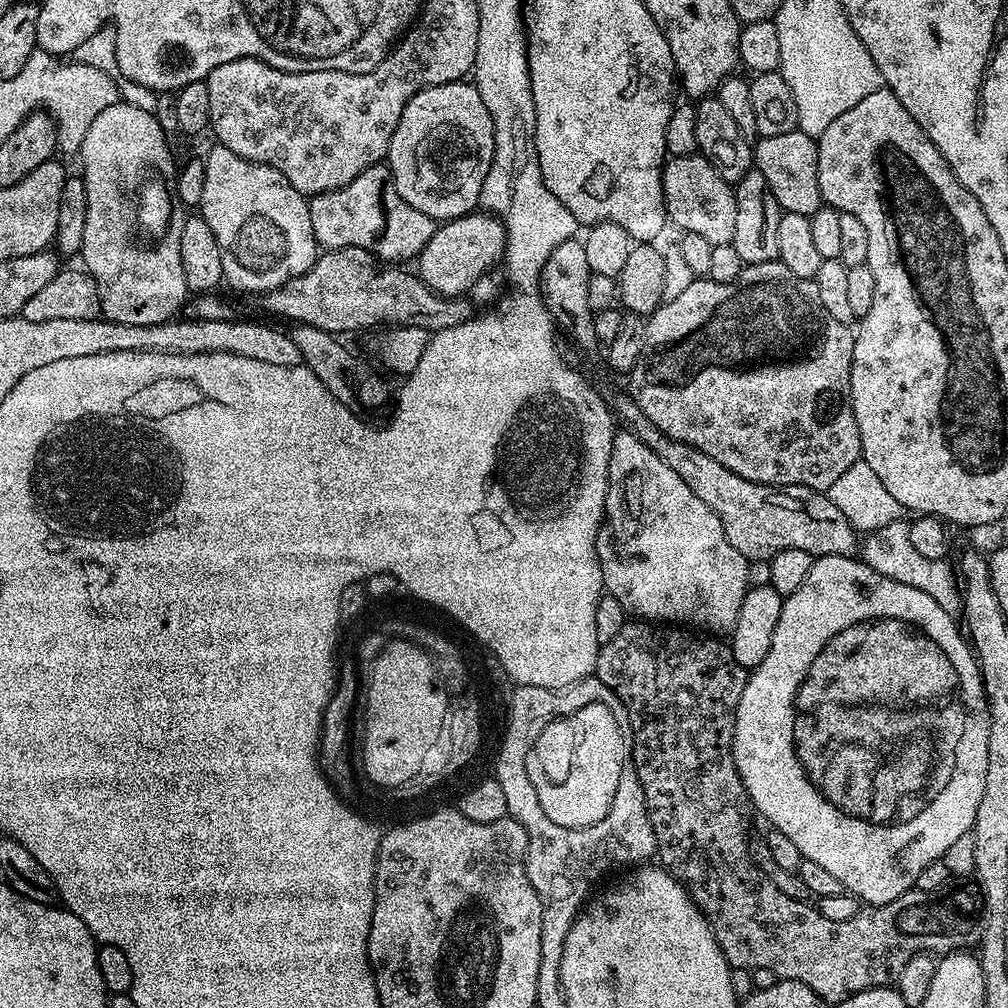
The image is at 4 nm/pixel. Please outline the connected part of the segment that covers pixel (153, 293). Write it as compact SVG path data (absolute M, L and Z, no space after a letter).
M119 102L106 107L90 125L86 136L82 139L78 159L80 159L79 171L84 177L86 186L86 234L82 238L82 246L79 255L84 256L83 267L89 276L94 278L98 286L98 298L100 299L100 316L106 320L122 322L130 326L154 326L155 324L166 324L177 315L176 312L189 299L190 293L186 286L186 274L182 274L182 226L186 219L186 212L178 203L176 191L176 173L178 171L177 161L172 161L173 149L168 147L166 138L162 134L162 126L158 126L155 115L145 110L138 110L137 106Z

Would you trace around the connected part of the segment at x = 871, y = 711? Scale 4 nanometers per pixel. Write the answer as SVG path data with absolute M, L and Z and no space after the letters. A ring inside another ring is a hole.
M817 556L810 566L810 574L806 574L806 582L794 590L794 594L784 597L782 614L778 618L778 627L774 630L774 642L770 642L770 651L766 658L757 668L751 669L748 673L748 681L742 690L742 698L738 700L736 711L736 725L734 726L734 738L732 739L732 753L734 762L738 766L738 774L742 778L744 788L748 792L748 798L753 809L756 808L772 823L771 827L777 832L786 834L794 846L798 846L801 857L810 862L818 862L818 866L825 868L829 874L834 874L838 882L857 900L868 906L894 902L902 894L913 891L916 887L916 879L922 870L925 870L931 863L943 861L947 848L962 834L972 831L972 823L976 821L978 814L978 802L982 802L982 790L986 787L986 746L990 742L990 714L988 713L988 696L984 693L984 679L980 677L980 666L976 663L976 653L972 651L965 633L956 626L953 613L947 612L930 596L912 584L898 582L887 574L878 574L876 568L865 564L863 559L850 556Z

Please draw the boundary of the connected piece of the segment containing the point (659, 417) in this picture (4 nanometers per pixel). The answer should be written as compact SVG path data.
M779 260L749 264L742 269L740 277L734 282L714 282L707 278L695 278L678 298L664 301L651 316L647 317L642 354L630 373L630 395L638 402L642 414L646 414L646 418L650 418L650 422L654 422L654 426L658 426L662 434L678 442L686 442L702 450L702 454L710 454L714 462L722 462L722 466L738 474L738 478L759 484L773 484L775 488L806 486L813 488L815 492L827 493L834 486L834 482L861 459L858 422L854 418L850 394L855 341L856 337L849 325L838 322L838 318L830 318L830 314L826 314L826 306L822 306L822 298L818 298L815 280L798 278L798 274L790 274L790 270L786 270L786 266Z

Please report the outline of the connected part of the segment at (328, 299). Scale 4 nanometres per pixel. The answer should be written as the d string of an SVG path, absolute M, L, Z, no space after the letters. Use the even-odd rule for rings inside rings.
M338 248L335 250L324 250L319 253L314 262L314 266L310 266L310 270L306 270L306 274L302 274L298 278L294 278L290 282L286 282L282 286L278 286L274 290L263 293L259 297L260 304L268 312L274 312L278 316L286 316L292 319L292 322L299 324L309 324L314 326L318 330L326 330L333 334L344 334L340 332L360 332L363 328L372 328L375 324L384 324L380 326L399 326L405 328L406 326L418 326L422 330L426 330L429 334L434 332L441 332L442 330L449 328L450 326L458 326L462 322L472 319L474 315L474 309L472 304L468 301L468 298L457 298L454 296L438 296L434 290L430 290L430 286L426 286L426 282L422 282L419 275L415 271L407 272L407 267L404 266L381 266L374 259L371 252L362 250L361 248Z

